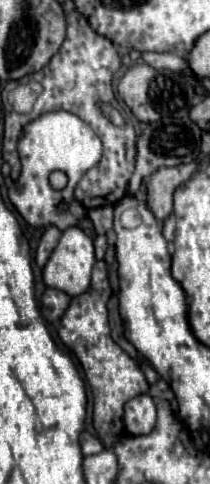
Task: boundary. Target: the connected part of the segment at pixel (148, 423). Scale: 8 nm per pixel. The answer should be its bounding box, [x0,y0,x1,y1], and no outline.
[124,394,156,436]

